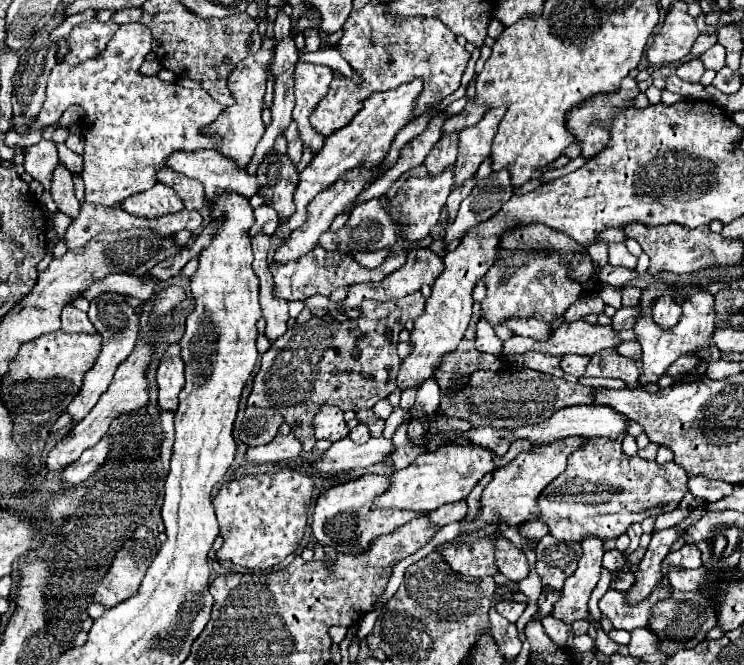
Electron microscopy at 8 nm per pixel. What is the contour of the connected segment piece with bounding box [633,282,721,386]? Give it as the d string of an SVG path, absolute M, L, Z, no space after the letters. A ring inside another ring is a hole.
M655 282L651 286L647 286L641 292L641 310L639 310L639 320L635 324L635 332L639 334L639 342L643 346L643 372L639 376L639 386L647 386L647 384L657 384L661 376L667 374L667 368L685 354L693 354L703 362L717 362L721 360L721 352L717 350L717 346L713 344L713 332L715 332L715 298L709 292L703 292L695 286L683 286L683 288L669 288L661 282ZM677 290L683 290L689 294L689 298L685 300L683 308L683 316L681 316L681 324L677 324L677 328L671 328L669 332L661 332L661 328L657 328L657 324L653 324L651 318L651 308L655 304L655 298L661 294L675 294Z

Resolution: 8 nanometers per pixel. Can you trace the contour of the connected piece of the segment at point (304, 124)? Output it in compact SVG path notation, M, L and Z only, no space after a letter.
M297 62L295 66L295 108L293 120L299 124L299 134L305 144L309 144L315 152L323 144L323 136L313 132L309 124L309 112L313 112L315 104L325 96L329 84L333 80L333 70L319 64Z

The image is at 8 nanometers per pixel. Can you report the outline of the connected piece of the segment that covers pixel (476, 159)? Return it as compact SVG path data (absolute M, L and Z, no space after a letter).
M507 106L491 108L477 126L469 126L459 134L459 156L455 162L455 184L463 184L473 176L479 164L491 154L491 142L497 132L501 116L505 116Z

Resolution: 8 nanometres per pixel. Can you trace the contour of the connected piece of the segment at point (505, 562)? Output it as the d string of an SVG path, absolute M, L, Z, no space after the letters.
M507 538L497 540L497 566L501 574L509 580L523 580L529 576L529 562L523 552L519 552Z

